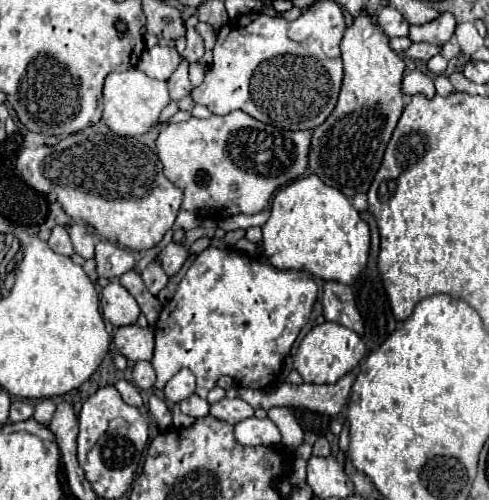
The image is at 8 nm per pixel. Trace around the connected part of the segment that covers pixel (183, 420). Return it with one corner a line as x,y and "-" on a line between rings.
174,406
172,414
174,414
174,426
176,426
176,428
188,428
188,426
192,426
194,420
196,420
196,418
192,418
192,416
188,416
188,414
182,414
178,406

